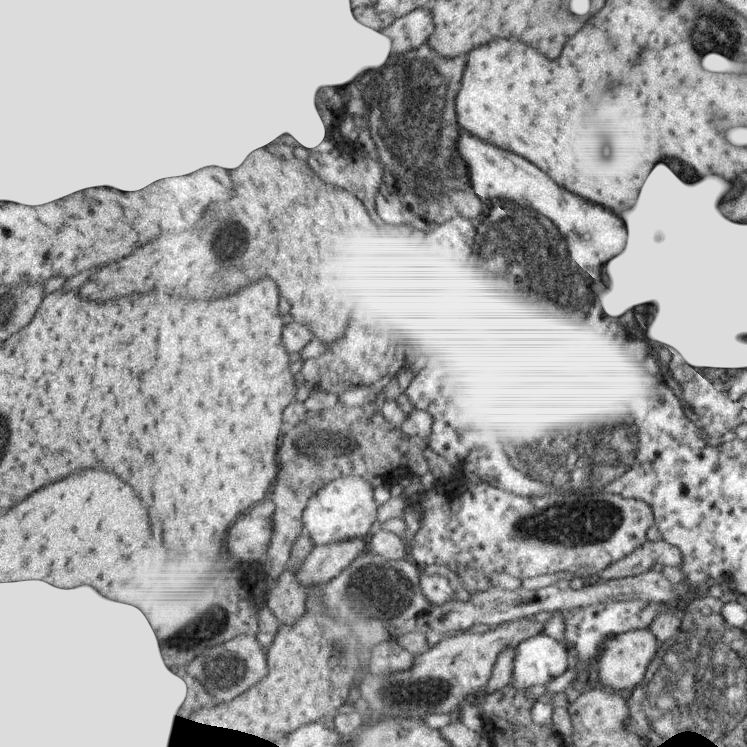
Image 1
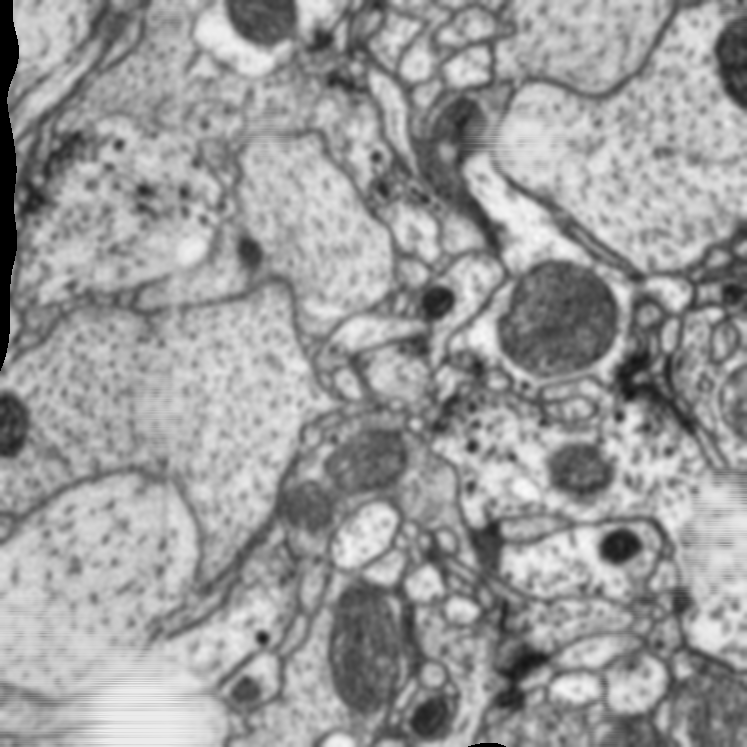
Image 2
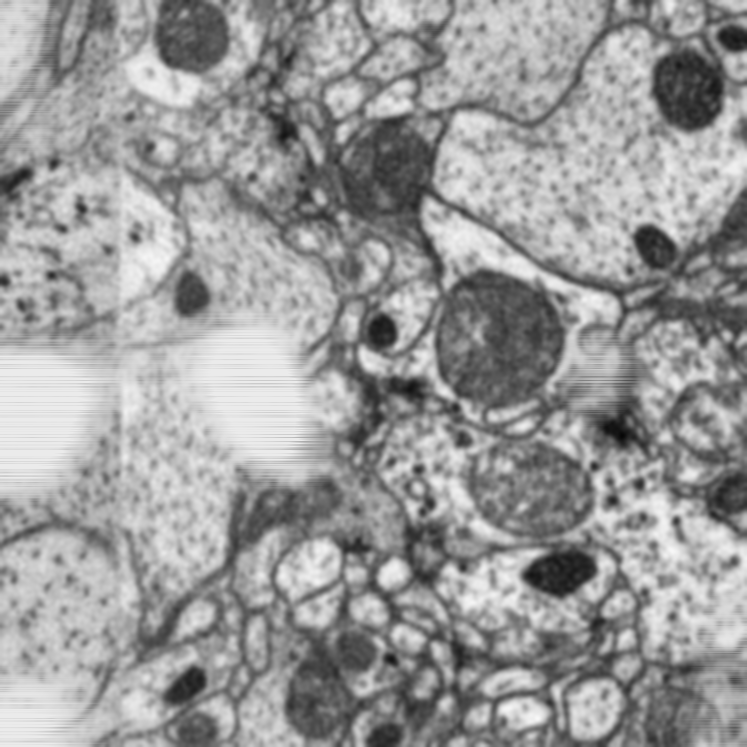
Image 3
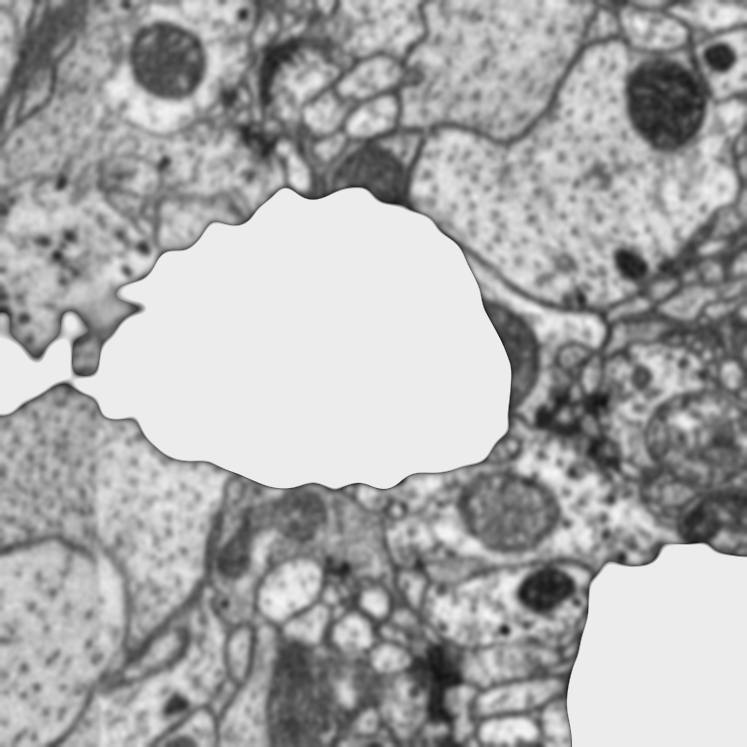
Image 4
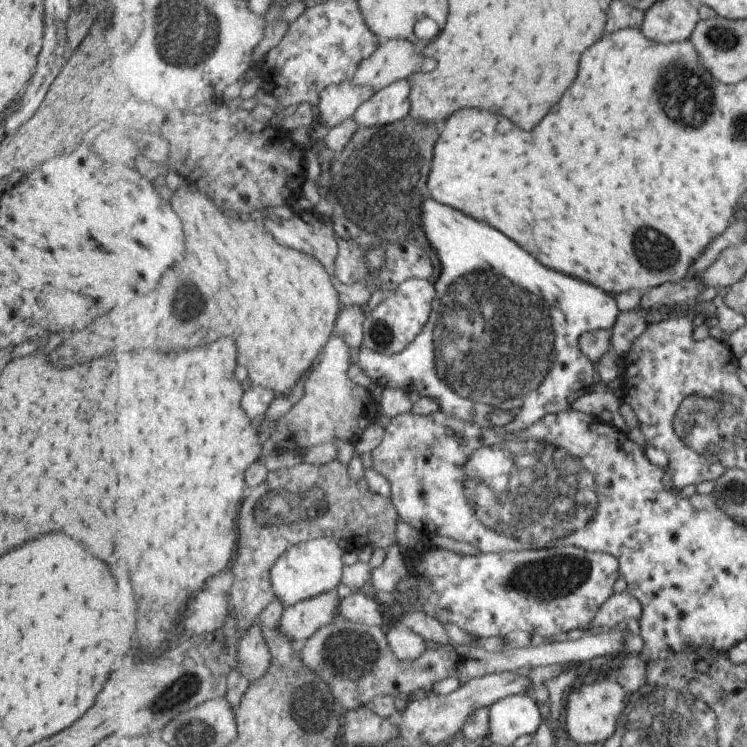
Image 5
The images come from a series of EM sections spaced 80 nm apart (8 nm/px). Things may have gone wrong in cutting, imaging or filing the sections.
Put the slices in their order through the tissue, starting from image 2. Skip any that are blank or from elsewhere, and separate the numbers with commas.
2, 4, 3, 5, 1

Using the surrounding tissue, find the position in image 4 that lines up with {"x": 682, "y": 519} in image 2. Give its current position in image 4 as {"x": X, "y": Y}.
{"x": 612, "y": 555}

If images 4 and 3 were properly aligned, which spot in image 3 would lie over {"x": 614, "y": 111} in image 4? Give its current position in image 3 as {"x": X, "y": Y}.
{"x": 640, "y": 90}

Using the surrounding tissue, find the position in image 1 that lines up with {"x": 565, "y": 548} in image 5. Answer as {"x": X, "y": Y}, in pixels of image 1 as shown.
{"x": 602, "y": 492}

